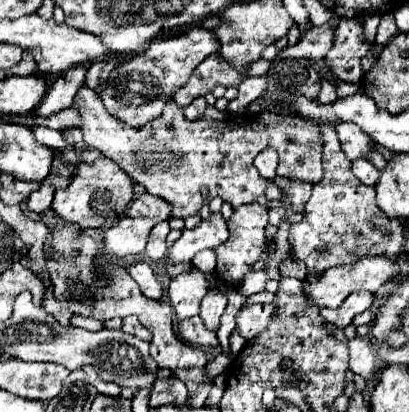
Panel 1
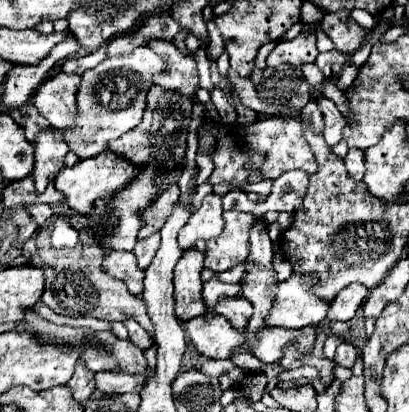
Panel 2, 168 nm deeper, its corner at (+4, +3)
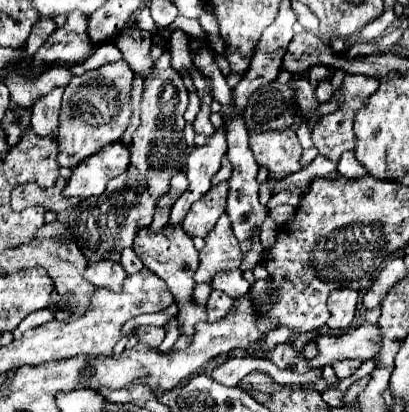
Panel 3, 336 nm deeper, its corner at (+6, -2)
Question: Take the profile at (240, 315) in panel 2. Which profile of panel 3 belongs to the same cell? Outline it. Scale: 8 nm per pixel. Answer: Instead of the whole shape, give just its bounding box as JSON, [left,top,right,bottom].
[206,291,234,323]

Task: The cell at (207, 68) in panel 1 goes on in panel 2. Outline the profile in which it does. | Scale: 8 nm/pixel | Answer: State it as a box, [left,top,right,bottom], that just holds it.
[148,40,200,96]

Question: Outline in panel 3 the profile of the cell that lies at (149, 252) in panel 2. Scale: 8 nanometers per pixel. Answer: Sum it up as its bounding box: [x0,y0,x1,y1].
[120,249,144,275]

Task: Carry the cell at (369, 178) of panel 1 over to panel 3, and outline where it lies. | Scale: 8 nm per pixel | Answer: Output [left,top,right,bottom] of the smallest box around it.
[338,151,368,179]

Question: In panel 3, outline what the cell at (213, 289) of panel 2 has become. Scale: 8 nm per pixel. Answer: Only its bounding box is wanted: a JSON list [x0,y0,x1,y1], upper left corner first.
[212,269,250,299]

